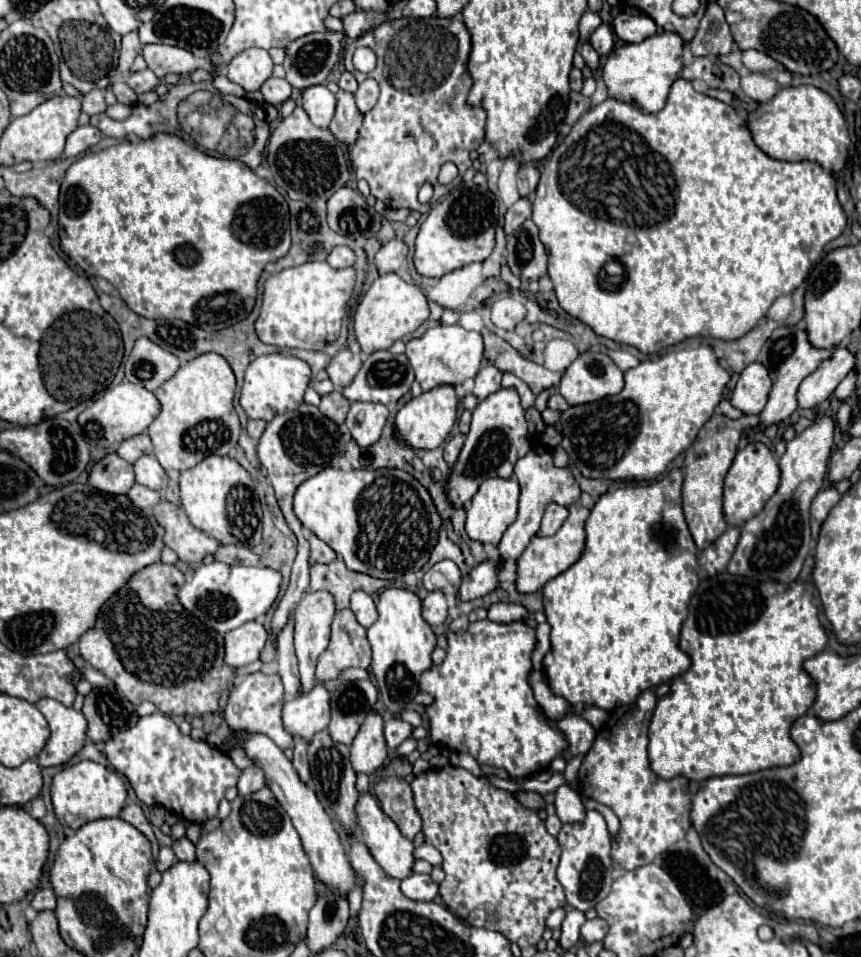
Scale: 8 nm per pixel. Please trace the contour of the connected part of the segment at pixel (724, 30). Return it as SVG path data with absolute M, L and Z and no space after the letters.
M711 3L701 19L701 25L691 41L693 55L727 55L733 49L733 37L725 21L723 9L717 3Z

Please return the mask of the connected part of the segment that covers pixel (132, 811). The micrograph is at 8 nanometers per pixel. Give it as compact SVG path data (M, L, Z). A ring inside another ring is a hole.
M127 805L127 807L121 809L121 815L119 815L119 817L121 817L123 821L131 823L135 829L139 829L139 831L149 839L151 851L153 851L153 859L155 859L155 855L159 853L159 843L157 843L157 839L155 839L155 835L153 835L153 829L151 829L149 821L145 819L141 807L139 807L139 805Z

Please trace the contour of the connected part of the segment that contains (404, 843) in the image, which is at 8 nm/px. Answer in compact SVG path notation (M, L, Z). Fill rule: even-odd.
M361 793L357 805L355 805L355 813L357 813L357 823L361 827L361 837L363 843L369 847L371 855L375 857L375 861L383 867L383 871L389 877L395 879L405 879L411 875L411 865L413 865L413 843L409 839L405 839L401 835L401 831L397 829L397 825L383 813L383 809L379 807L375 795L371 793Z

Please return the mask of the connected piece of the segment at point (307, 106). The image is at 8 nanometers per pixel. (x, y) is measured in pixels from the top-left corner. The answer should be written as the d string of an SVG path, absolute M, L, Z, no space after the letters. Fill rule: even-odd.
M325 85L307 87L303 91L303 109L315 127L325 129L335 115L335 95Z

